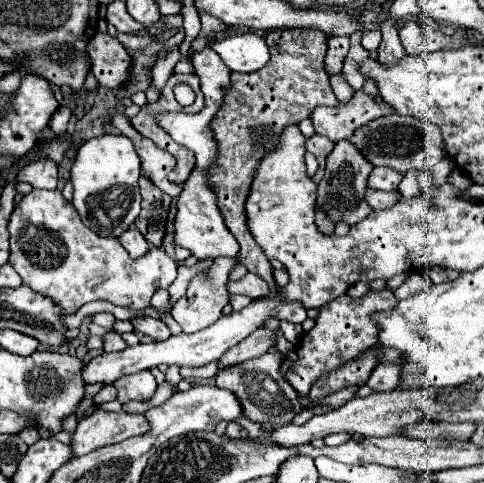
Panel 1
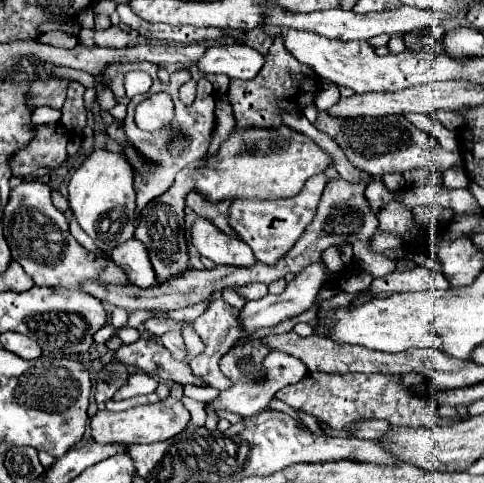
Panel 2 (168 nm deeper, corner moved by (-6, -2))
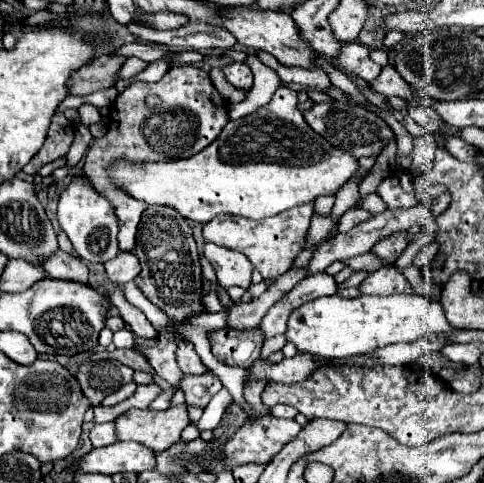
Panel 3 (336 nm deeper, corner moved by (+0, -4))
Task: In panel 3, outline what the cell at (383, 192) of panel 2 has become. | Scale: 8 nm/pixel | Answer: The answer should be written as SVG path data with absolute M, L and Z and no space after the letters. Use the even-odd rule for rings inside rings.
M361 206L359 208L349 208L343 216L341 216L341 220L339 220L339 232L341 234L345 234L345 232L349 232L353 226L357 226L361 220L367 220L371 214L369 212L365 212Z

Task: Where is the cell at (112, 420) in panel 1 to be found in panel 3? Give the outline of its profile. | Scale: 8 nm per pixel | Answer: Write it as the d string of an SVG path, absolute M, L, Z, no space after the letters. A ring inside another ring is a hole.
M171 406L165 412L153 410L127 410L117 420L117 438L119 440L135 440L145 444L153 452L163 452L179 442L181 432L191 418L187 414L187 406Z

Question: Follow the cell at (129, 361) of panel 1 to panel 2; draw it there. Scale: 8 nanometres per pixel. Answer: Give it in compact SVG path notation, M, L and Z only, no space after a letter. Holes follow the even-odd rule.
M315 262L315 264L311 264L307 270L303 270L301 274L297 274L297 278L287 284L287 288L285 288L283 294L277 294L277 296L267 294L267 296L261 298L261 300L247 302L247 304L239 310L239 318L237 318L239 324L241 324L241 328L243 328L243 332L247 332L249 336L253 336L255 332L259 332L259 330L263 330L263 328L273 328L273 326L285 322L285 320L291 320L291 318L307 312L307 310L313 306L313 302L315 302L315 298L317 298L317 294L319 294L319 290L321 290L321 286L323 286L323 282L325 282L323 264L321 264L321 262Z

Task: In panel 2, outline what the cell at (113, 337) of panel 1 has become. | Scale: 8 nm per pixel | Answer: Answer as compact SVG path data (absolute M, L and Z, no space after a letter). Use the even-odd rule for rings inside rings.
M139 338L135 344L123 344L117 352L115 352L119 362L125 364L133 364L141 370L145 370L151 376L159 376L161 380L173 380L179 384L197 384L197 386L207 386L203 380L195 378L191 374L189 364L177 362L167 350L165 346L153 342L153 340L145 340Z

